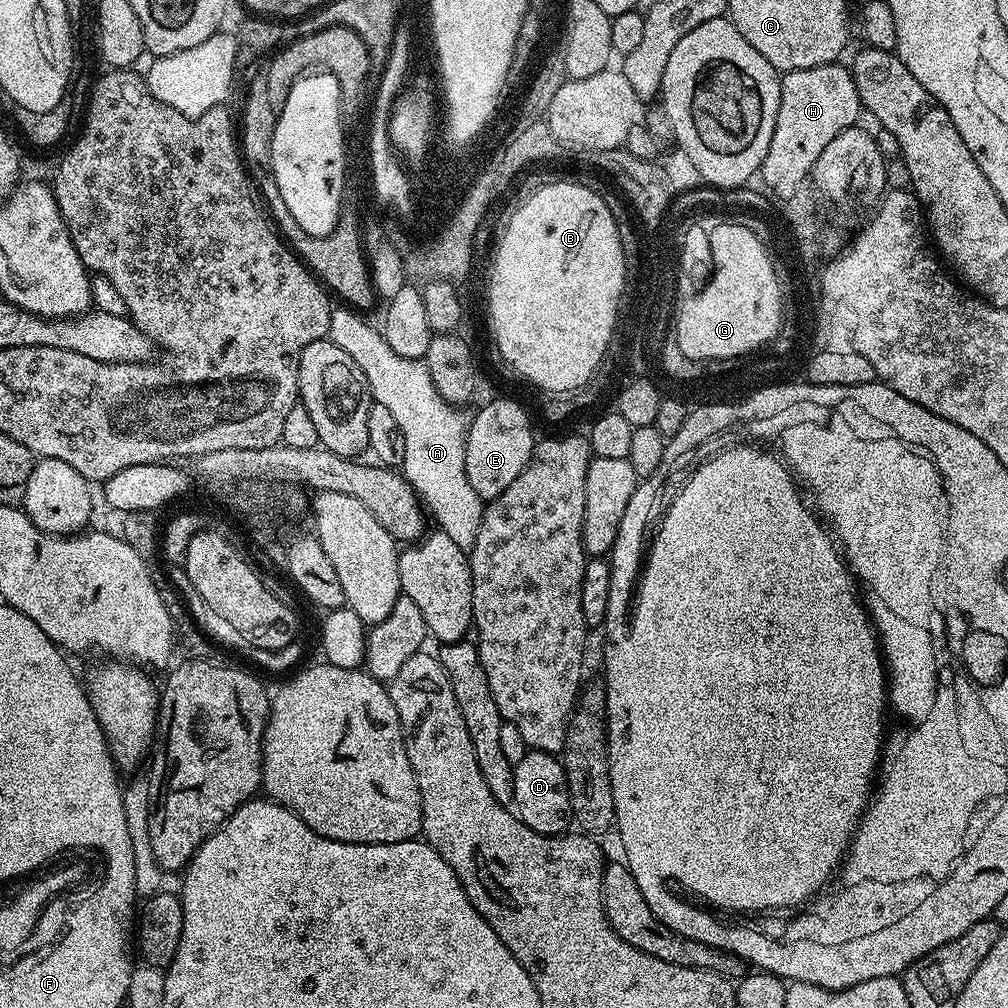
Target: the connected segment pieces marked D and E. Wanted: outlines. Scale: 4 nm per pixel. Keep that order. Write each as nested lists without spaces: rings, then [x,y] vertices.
[[[529,750],[514,766],[512,804],[517,816],[530,830],[543,836],[559,836],[570,828],[572,807],[563,763],[551,752]]]
[[[492,400],[471,417],[466,438],[466,478],[474,486],[474,494],[487,502],[498,498],[530,462],[534,439],[532,420],[516,400]]]

